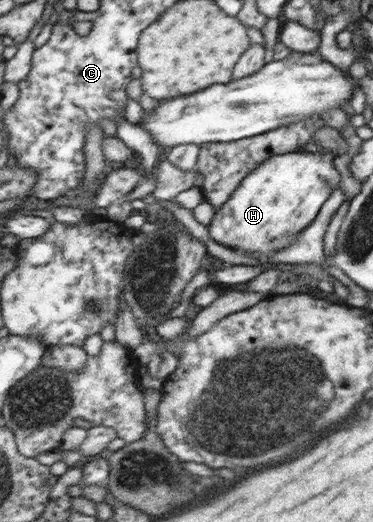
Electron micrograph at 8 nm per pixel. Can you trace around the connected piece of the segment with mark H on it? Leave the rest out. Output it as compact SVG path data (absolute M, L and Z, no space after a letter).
M307 151L282 154L267 159L259 168L251 171L242 179L227 202L214 213L207 227L210 238L227 248L255 253L258 259L269 259L271 255L287 247L313 222L329 195L339 189L339 183L343 183L339 167L332 163L339 156L331 151L318 153L326 154Z

